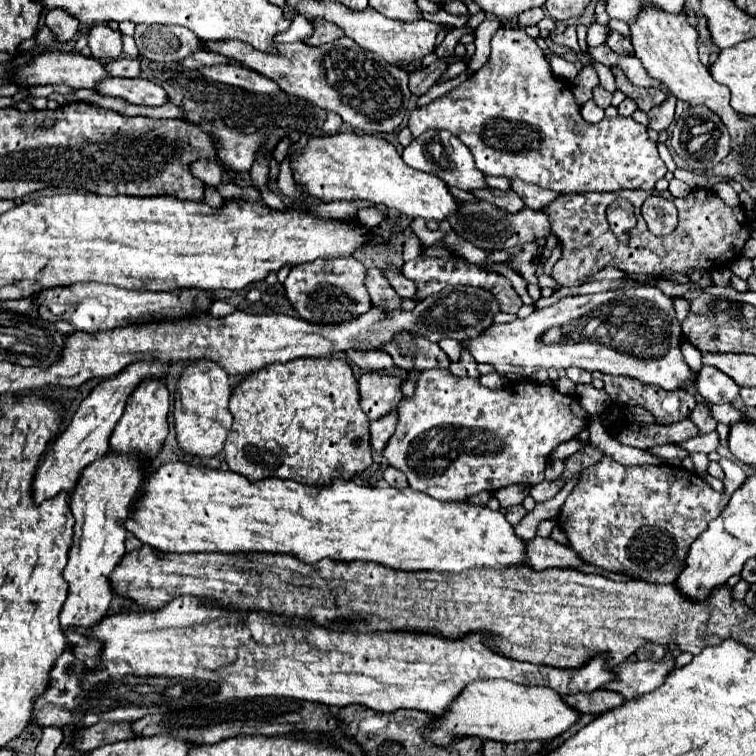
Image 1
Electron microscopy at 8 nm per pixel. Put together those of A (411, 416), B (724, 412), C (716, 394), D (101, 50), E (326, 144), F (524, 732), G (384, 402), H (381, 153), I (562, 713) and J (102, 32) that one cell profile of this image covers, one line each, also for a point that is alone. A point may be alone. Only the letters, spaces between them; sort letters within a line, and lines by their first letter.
A
B
C
D J
E H
F I
G

